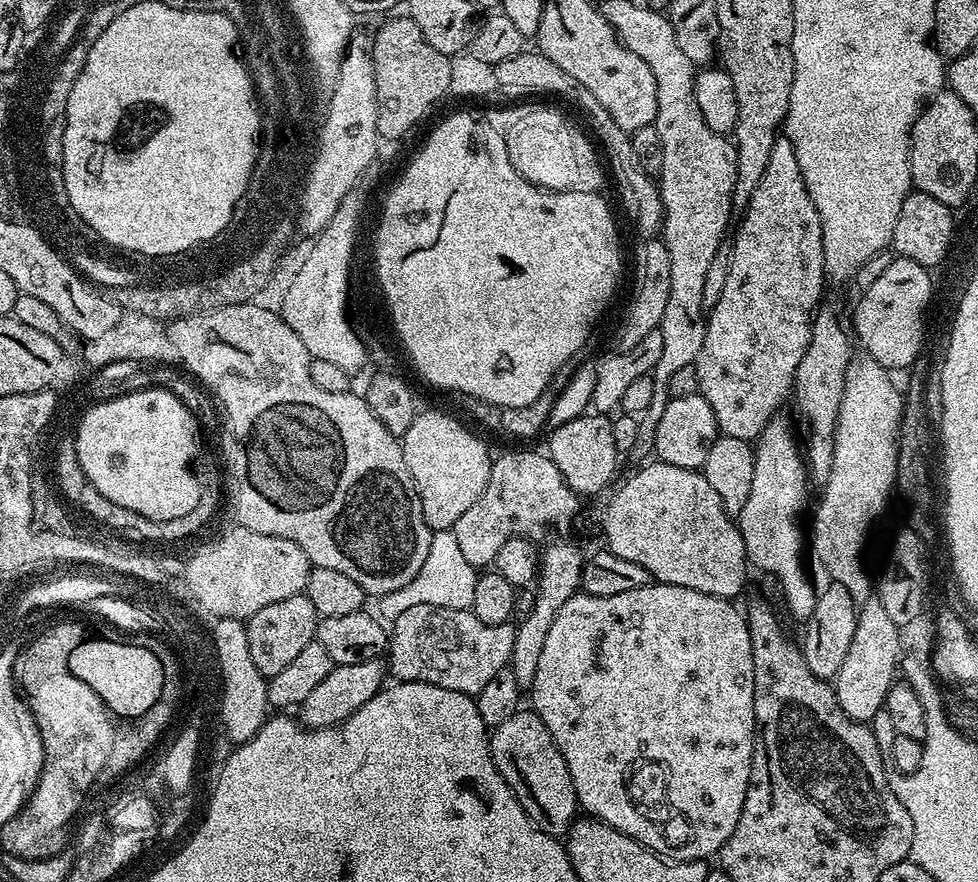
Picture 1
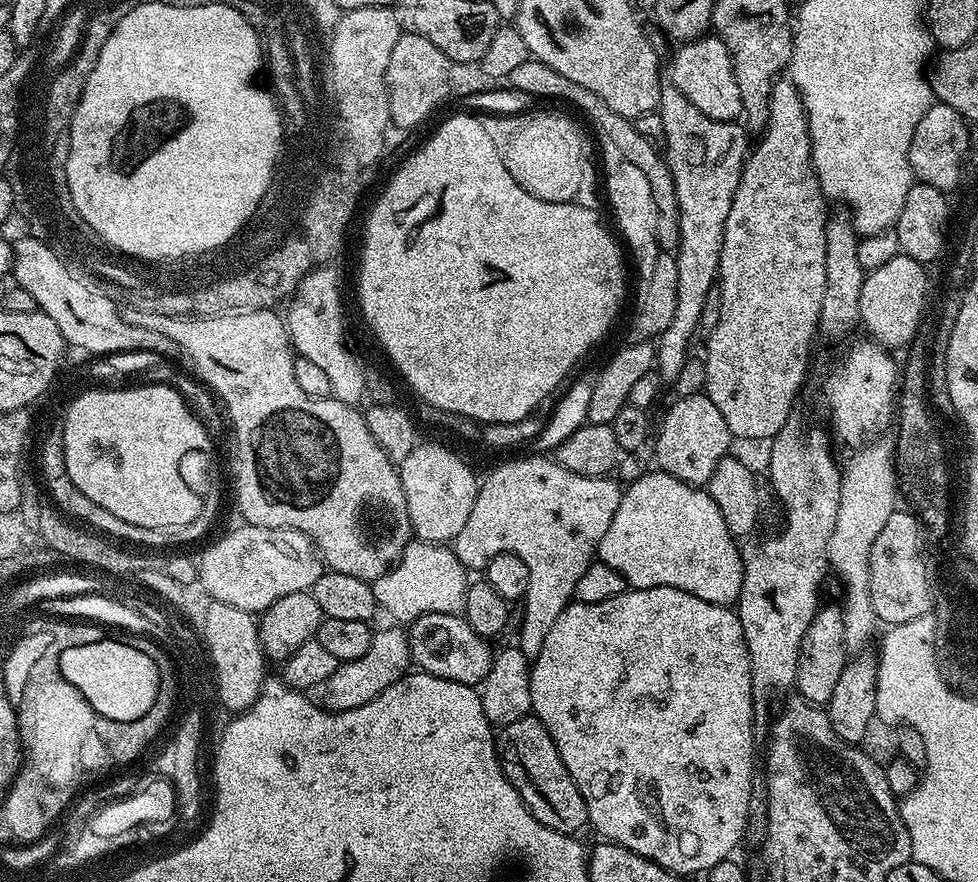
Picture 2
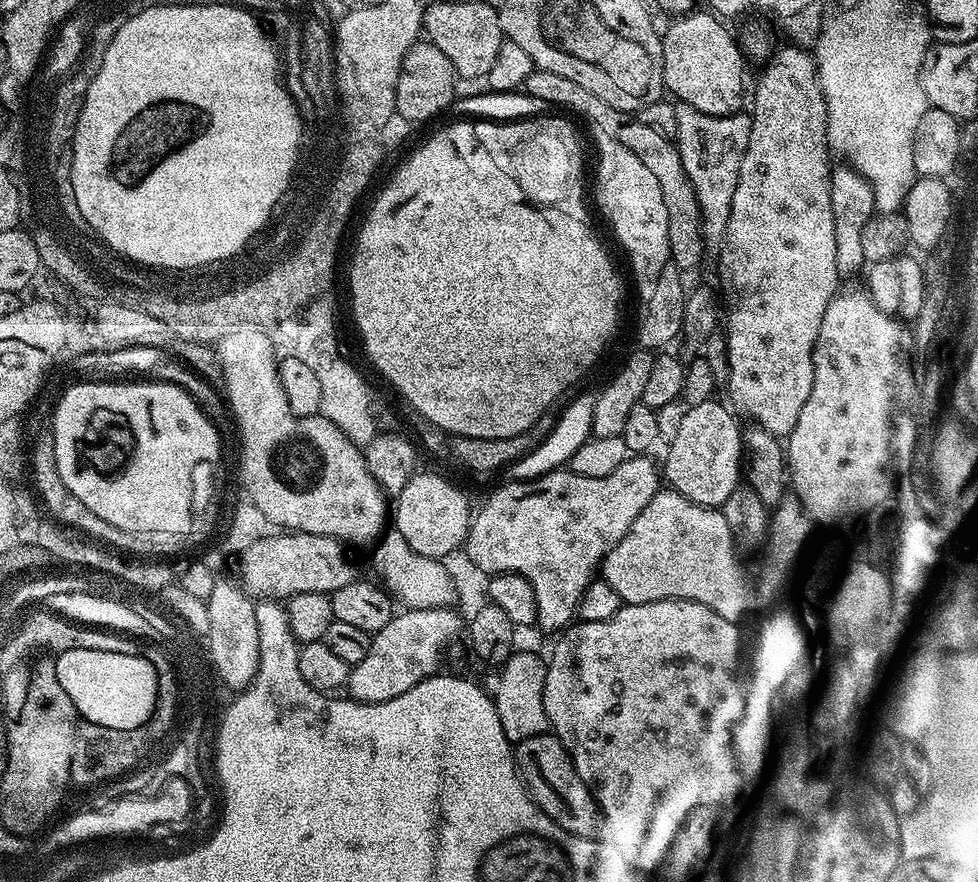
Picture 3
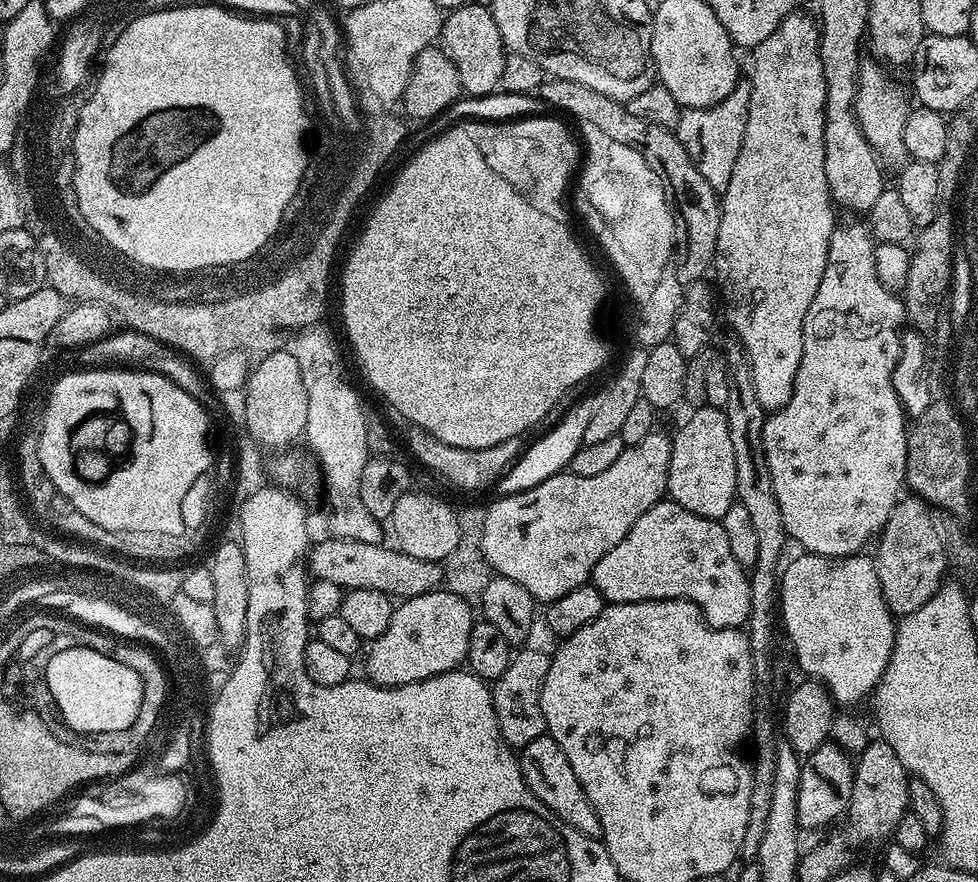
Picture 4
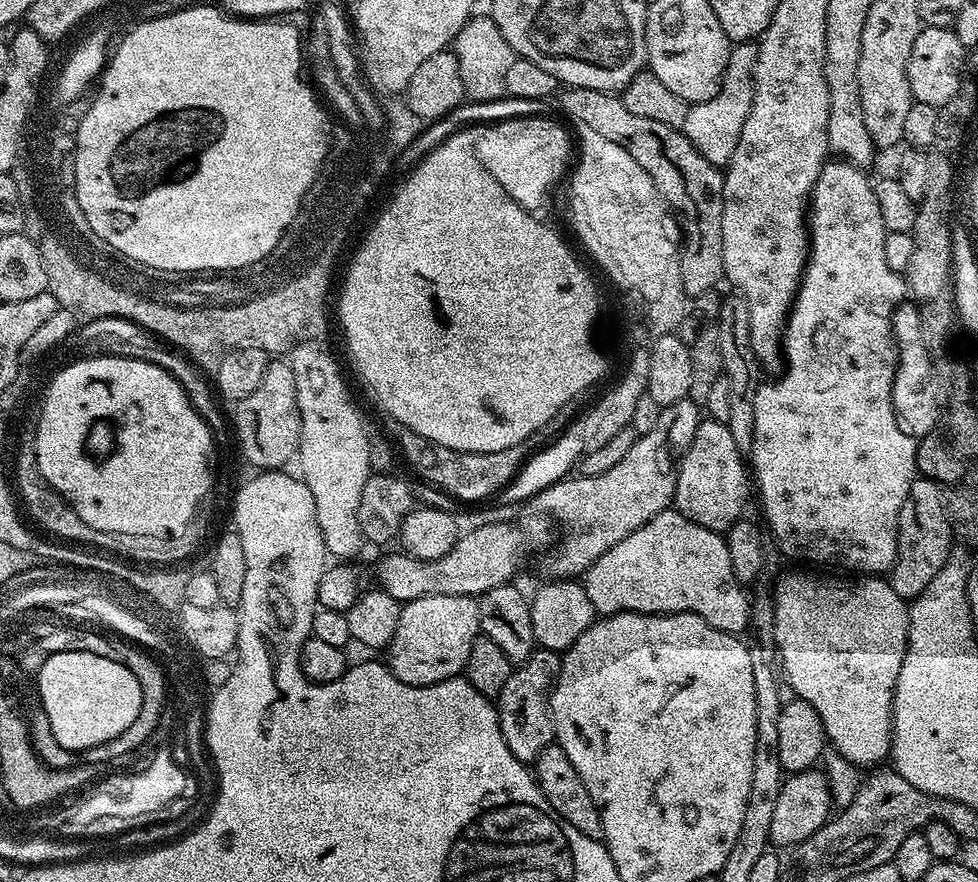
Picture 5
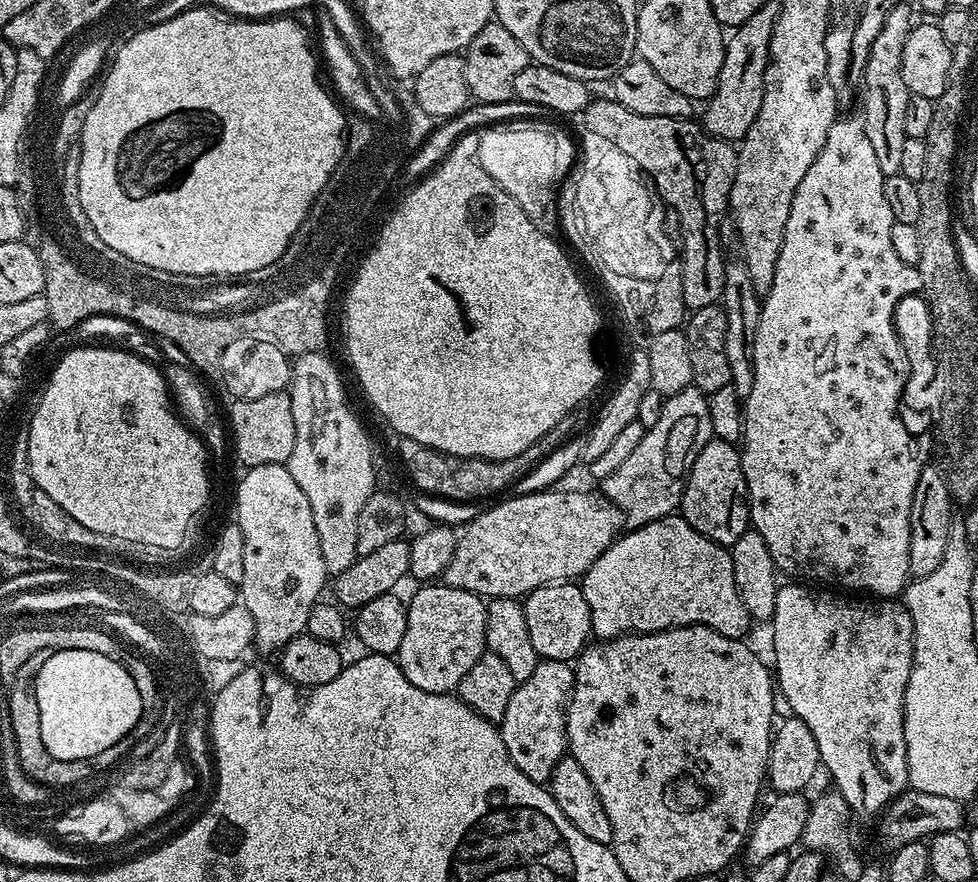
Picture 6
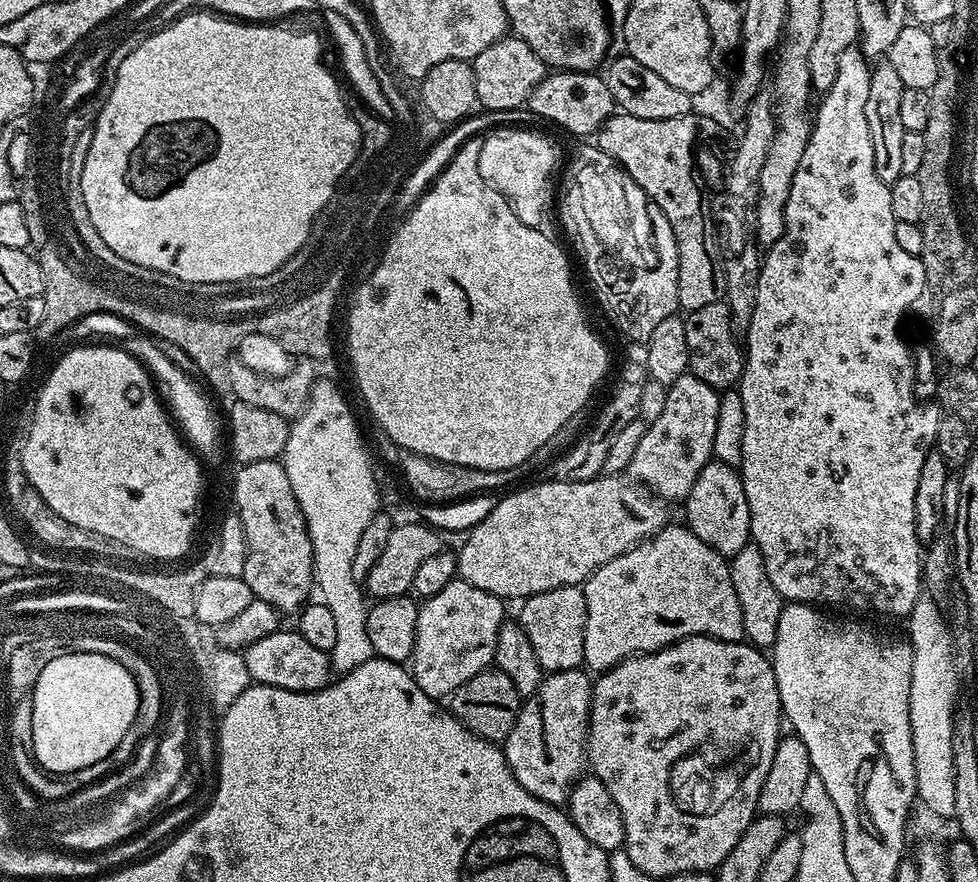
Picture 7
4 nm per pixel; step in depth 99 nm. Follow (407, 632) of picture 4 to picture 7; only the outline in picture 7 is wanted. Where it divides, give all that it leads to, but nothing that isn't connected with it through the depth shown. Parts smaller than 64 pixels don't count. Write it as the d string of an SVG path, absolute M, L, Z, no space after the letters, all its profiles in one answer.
M462 579L446 582L438 594L427 597L418 607L414 650L410 661L412 677L427 696L448 698L462 682L484 671L495 661L498 630L506 619L505 601Z

